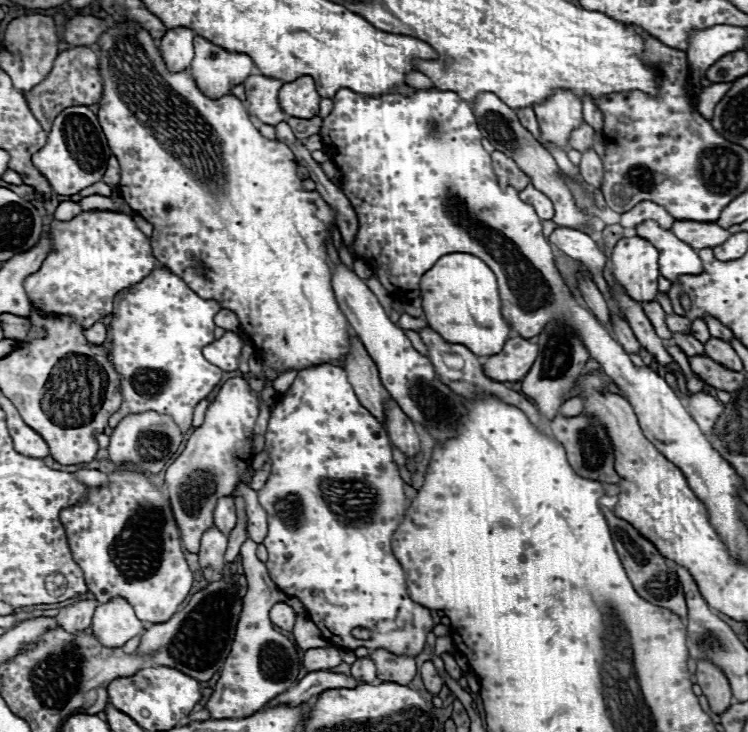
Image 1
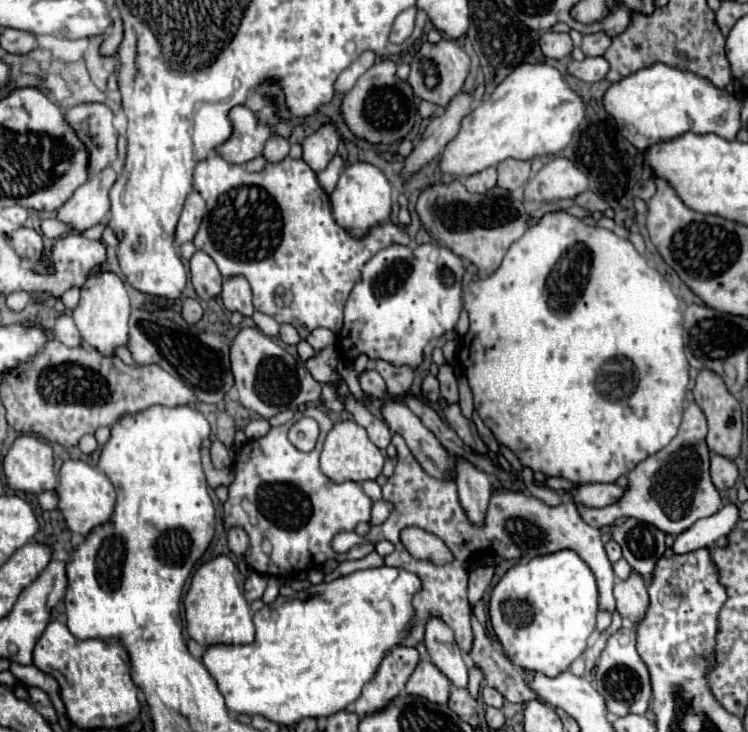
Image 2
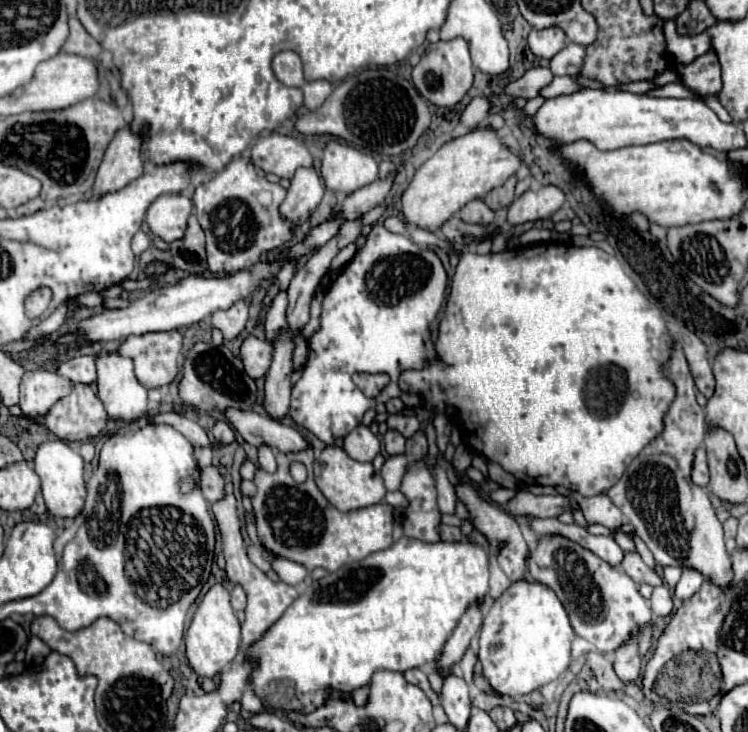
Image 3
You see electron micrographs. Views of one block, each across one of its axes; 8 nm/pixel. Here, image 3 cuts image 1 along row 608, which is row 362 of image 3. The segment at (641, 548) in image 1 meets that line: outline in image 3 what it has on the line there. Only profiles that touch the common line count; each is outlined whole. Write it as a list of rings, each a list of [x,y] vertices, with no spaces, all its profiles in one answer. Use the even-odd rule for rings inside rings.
[[[678,344],[666,364],[666,372],[670,380],[674,380],[678,392],[666,414],[666,428],[658,440],[638,454],[626,474],[606,494],[624,512],[634,532],[646,542],[658,566],[698,568],[698,572],[714,580],[714,584],[728,584],[732,568],[730,554],[724,548],[722,524],[716,518],[708,494],[690,480],[694,452],[706,436],[706,420],[696,402],[696,386]]]

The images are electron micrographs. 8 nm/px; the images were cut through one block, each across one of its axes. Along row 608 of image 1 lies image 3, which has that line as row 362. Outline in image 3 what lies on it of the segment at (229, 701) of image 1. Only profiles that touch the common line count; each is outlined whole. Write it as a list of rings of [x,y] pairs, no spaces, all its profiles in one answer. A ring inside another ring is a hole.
[[[248,336],[242,342],[240,348],[240,358],[244,364],[244,370],[250,378],[258,380],[266,376],[268,366],[270,366],[270,344],[264,340],[258,340],[256,336]]]

